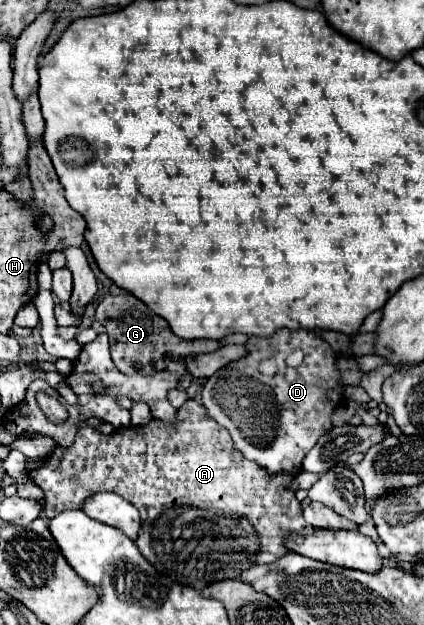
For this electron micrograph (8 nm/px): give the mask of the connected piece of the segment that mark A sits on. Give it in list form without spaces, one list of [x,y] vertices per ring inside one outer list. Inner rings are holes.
[[[189,399],[181,405],[179,413],[177,413],[179,421],[177,425],[163,425],[163,421],[159,419],[151,419],[147,425],[141,425],[141,427],[125,427],[125,429],[115,429],[113,433],[109,435],[103,435],[99,433],[95,427],[81,427],[77,431],[77,439],[71,447],[55,447],[55,451],[51,453],[49,461],[45,461],[43,467],[35,469],[29,473],[29,477],[45,491],[45,513],[49,519],[53,519],[55,515],[59,515],[61,511],[67,511],[67,509],[79,509],[83,505],[83,501],[87,501],[91,495],[95,493],[101,493],[101,491],[113,491],[117,495],[121,495],[123,499],[127,499],[131,505],[137,507],[139,515],[141,515],[141,531],[139,531],[139,537],[137,537],[137,547],[139,551],[143,553],[143,557],[147,561],[151,561],[151,565],[163,573],[165,577],[171,577],[175,583],[181,583],[185,587],[193,587],[197,591],[205,589],[209,583],[215,583],[215,581],[221,581],[221,579],[233,579],[237,577],[243,569],[251,567],[251,565],[257,565],[257,563],[273,563],[277,561],[279,557],[283,557],[287,553],[287,549],[283,547],[283,539],[291,533],[313,533],[313,527],[303,519],[303,509],[301,509],[301,503],[297,501],[295,497],[295,491],[289,487],[291,481],[297,477],[297,473],[277,473],[277,475],[269,475],[265,473],[265,469],[261,465],[257,465],[255,461],[249,461],[249,459],[243,459],[243,461],[233,461],[231,459],[231,453],[235,451],[235,445],[231,441],[231,435],[227,433],[225,427],[221,427],[217,421],[213,421],[201,403]]]

